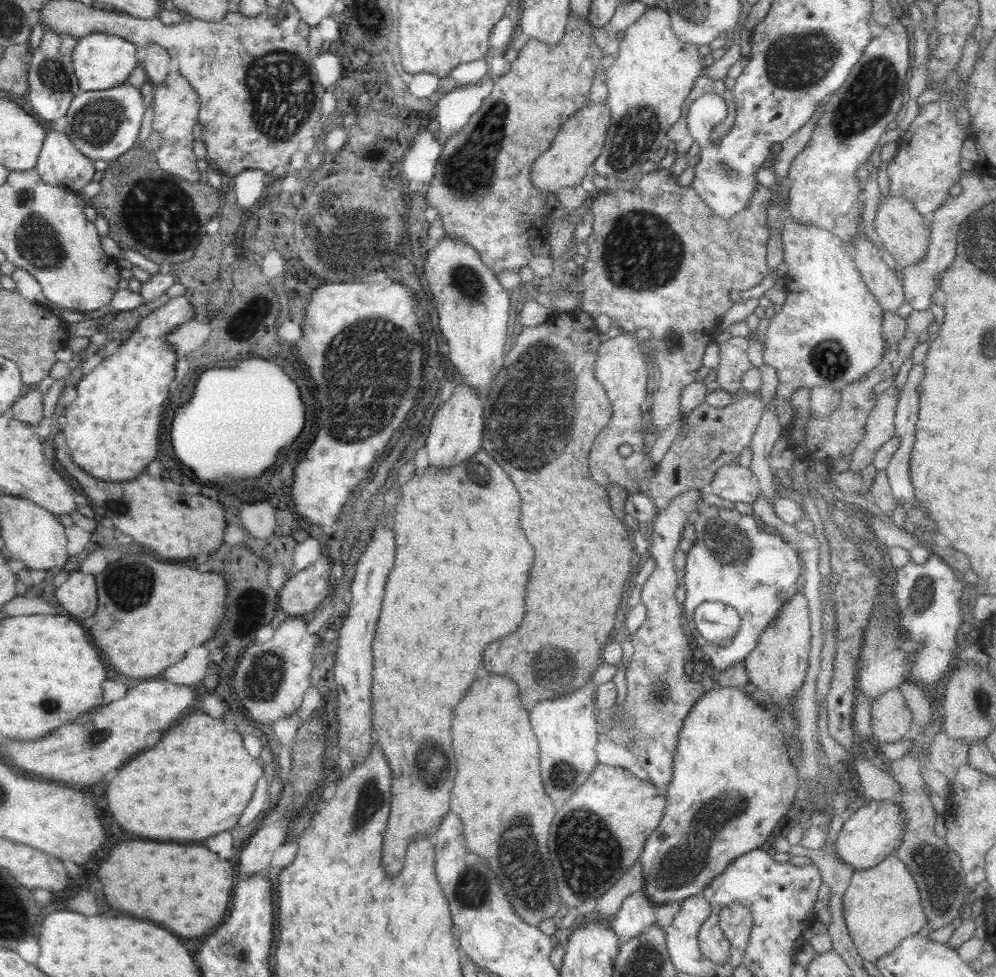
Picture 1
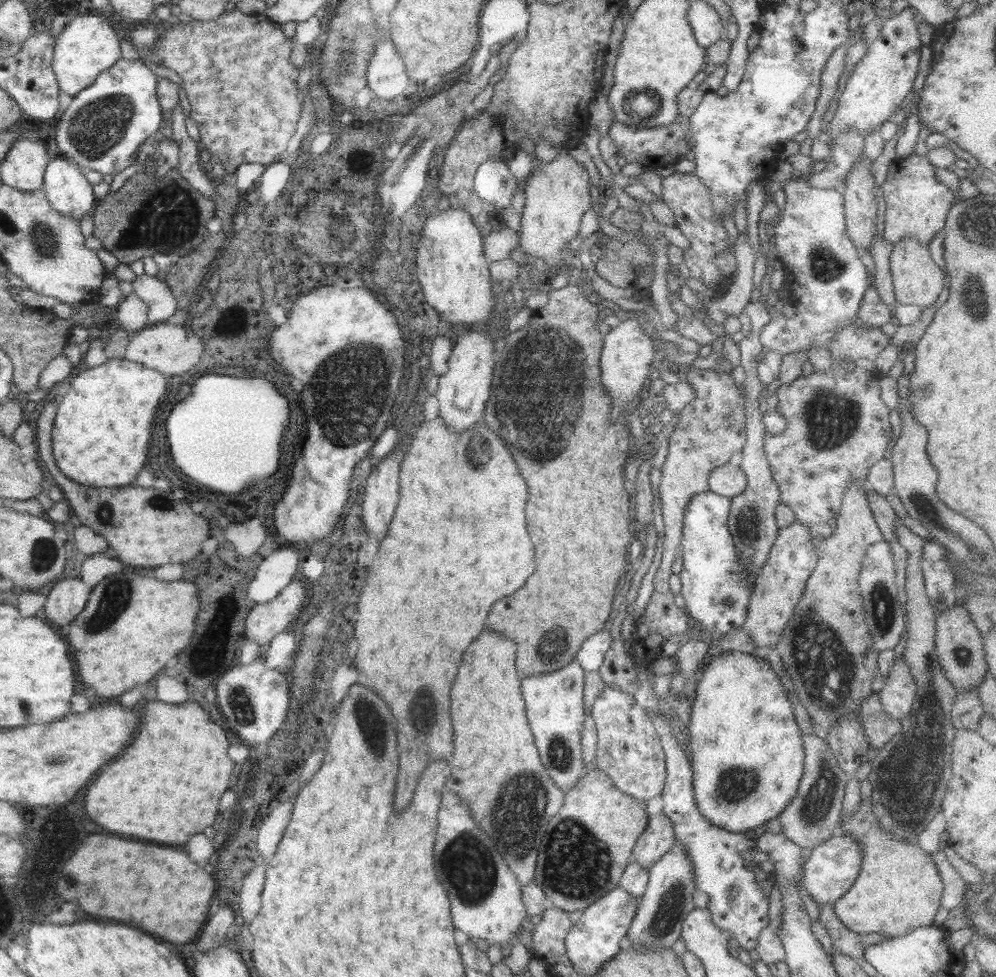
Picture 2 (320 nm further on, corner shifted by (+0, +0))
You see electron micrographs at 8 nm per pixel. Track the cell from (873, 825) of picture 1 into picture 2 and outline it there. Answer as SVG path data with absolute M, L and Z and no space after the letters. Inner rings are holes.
M836 833L826 842L815 846L805 862L803 888L815 899L818 906L833 905L854 884L862 864L859 842L847 834Z

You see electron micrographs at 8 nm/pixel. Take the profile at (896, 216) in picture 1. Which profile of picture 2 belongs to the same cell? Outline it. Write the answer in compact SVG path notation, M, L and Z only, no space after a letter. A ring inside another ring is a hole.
M903 238L898 244L893 245L889 258L889 269L895 299L898 303L925 308L932 307L943 299L947 289L947 286L944 286L946 274L930 257L928 245L920 244L915 238Z

